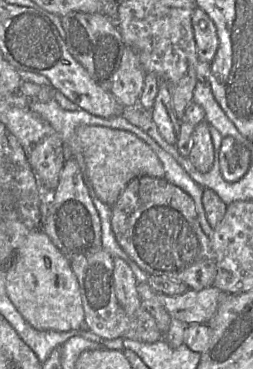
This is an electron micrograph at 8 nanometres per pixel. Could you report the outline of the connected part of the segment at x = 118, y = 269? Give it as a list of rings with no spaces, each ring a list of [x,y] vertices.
[[[113,258],[113,279],[119,304],[127,314],[134,315],[142,307],[137,281],[129,265],[121,258]]]

